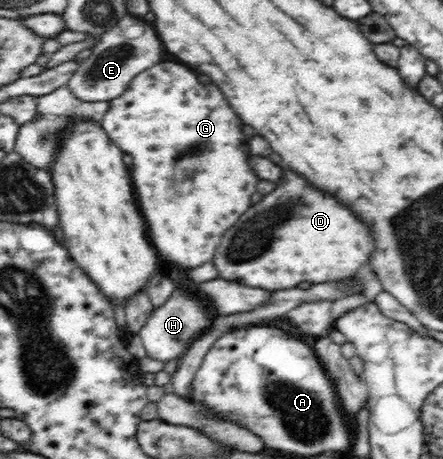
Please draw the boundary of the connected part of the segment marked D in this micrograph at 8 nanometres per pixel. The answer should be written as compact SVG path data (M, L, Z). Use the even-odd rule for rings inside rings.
M284 167L282 170L282 180L278 180L276 188L259 202L251 204L236 225L222 236L212 260L219 278L270 292L296 288L300 282L320 284L348 278L348 274L356 272L364 262L368 262L368 256L374 250L370 230L332 196L310 188L299 173Z

